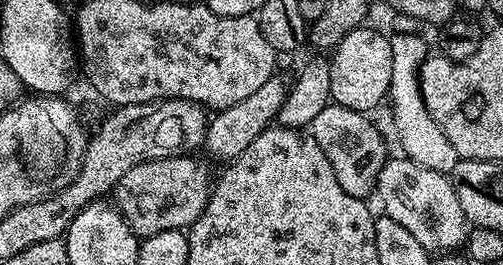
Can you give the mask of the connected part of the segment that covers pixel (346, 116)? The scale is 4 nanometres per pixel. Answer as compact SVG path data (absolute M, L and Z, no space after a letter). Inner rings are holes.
M332 103L325 107L325 111L320 111L317 119L313 119L309 126L311 137L317 139L317 147L325 151L325 159L329 159L333 175L337 175L337 183L341 183L349 195L364 199L376 192L376 179L389 157L385 141L371 119L366 113L349 111L349 107Z

